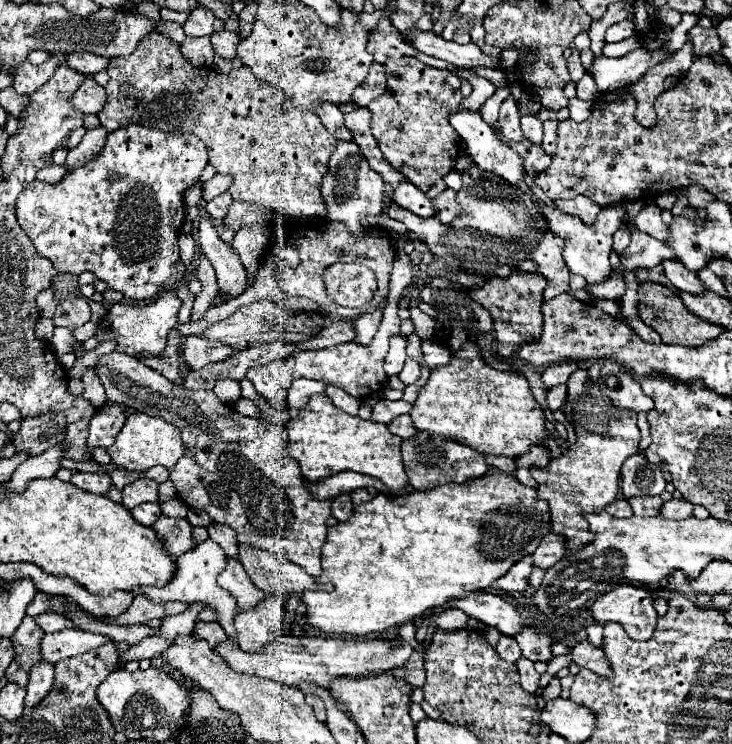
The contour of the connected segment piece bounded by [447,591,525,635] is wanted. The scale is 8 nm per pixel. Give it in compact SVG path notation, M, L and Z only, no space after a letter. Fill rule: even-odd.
M471 593L465 599L451 601L447 607L463 609L469 617L497 627L503 635L515 635L525 627L519 609L497 593Z

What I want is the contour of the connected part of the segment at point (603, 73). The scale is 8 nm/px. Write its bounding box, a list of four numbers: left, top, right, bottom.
[591,47,671,91]

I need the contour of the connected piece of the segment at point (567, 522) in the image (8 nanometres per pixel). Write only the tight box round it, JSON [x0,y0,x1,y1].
[531,369,639,551]

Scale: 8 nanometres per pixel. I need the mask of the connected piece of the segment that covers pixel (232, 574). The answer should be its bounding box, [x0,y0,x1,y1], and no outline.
[219,559,263,609]

